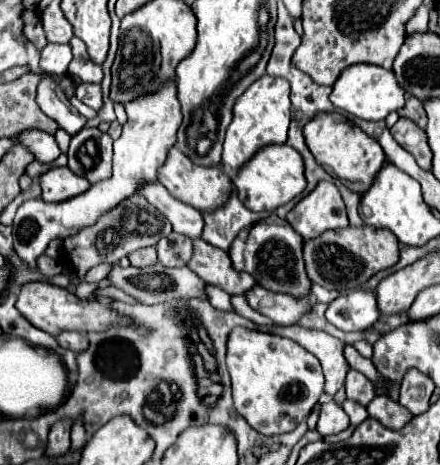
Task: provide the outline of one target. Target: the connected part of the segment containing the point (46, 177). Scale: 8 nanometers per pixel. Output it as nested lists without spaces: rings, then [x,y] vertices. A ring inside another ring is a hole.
[[[54,166],[40,178],[42,200],[44,202],[62,202],[70,196],[76,196],[90,188],[90,182],[84,176],[76,176],[68,166]]]

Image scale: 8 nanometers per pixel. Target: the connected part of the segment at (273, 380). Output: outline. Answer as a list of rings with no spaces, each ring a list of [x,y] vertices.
[[[236,326],[226,344],[226,366],[232,378],[232,398],[234,398],[234,408],[238,414],[246,418],[254,430],[262,432],[264,436],[272,434],[284,434],[294,430],[314,408],[322,394],[322,366],[318,364],[316,356],[310,356],[306,348],[300,344],[294,344],[294,340],[278,336],[278,334],[268,334],[268,332],[258,332],[250,330],[244,326]]]

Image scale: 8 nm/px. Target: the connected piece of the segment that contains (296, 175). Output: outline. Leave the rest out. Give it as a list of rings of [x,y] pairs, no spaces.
[[[274,144],[274,148],[262,148],[242,172],[238,172],[234,186],[238,190],[238,198],[250,208],[252,212],[272,212],[298,194],[304,192],[306,188],[306,176],[304,176],[304,160],[298,150],[290,148],[288,144]]]

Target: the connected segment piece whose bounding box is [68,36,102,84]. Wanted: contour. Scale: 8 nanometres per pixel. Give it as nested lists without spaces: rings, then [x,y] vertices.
[[[74,36],[74,38],[70,40],[70,46],[72,46],[74,60],[70,62],[68,72],[80,76],[82,82],[94,82],[94,84],[100,84],[100,80],[102,80],[102,68],[90,60],[84,42],[82,42],[80,38]]]

